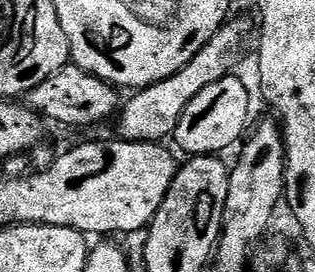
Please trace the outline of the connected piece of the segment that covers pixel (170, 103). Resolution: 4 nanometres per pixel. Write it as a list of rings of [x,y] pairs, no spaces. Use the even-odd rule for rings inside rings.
[[[226,20],[221,29],[205,46],[200,49],[175,75],[163,79],[159,83],[149,85],[146,89],[138,89],[132,94],[129,102],[122,104],[119,109],[121,117],[120,136],[126,141],[164,142],[172,138],[175,127],[179,123],[179,115],[183,115],[183,107],[203,91],[203,87],[211,87],[211,83],[219,83],[219,79],[230,76],[241,55],[241,48],[249,37],[249,25],[245,21]]]

